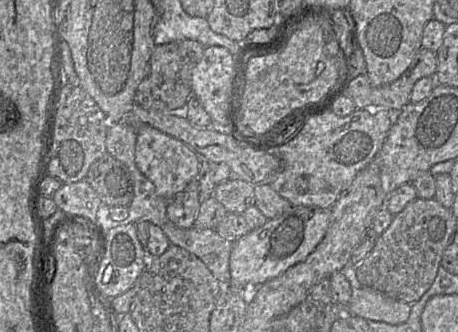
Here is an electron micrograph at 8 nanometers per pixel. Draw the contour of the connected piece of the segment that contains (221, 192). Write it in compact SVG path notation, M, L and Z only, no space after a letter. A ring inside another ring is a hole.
M227 179L216 184L211 196L225 207L227 213L243 214L255 203L254 185L241 179Z

